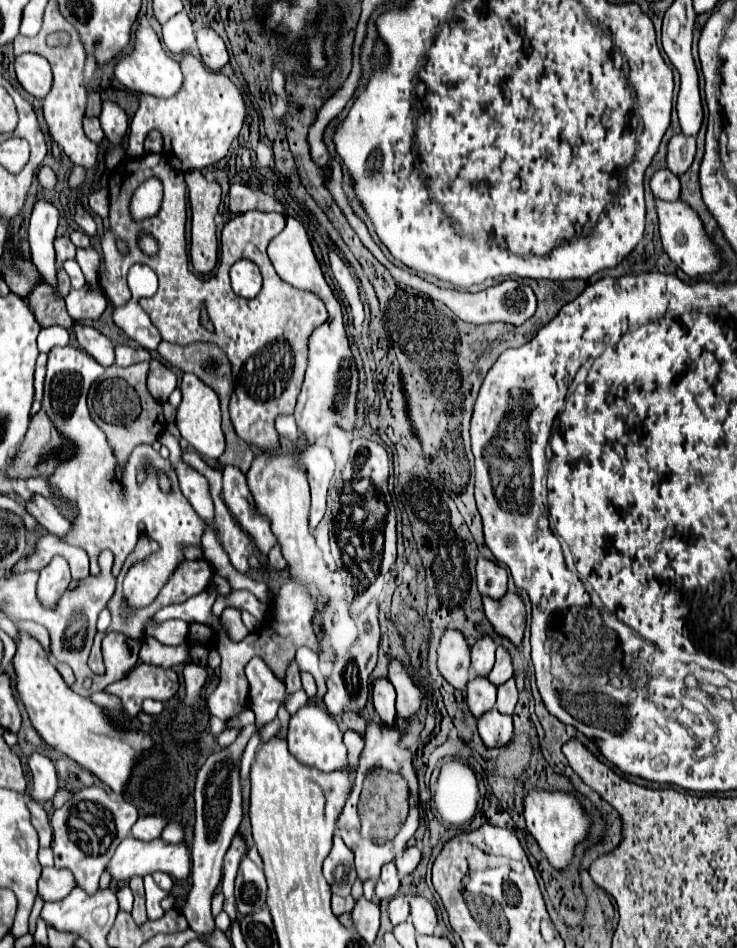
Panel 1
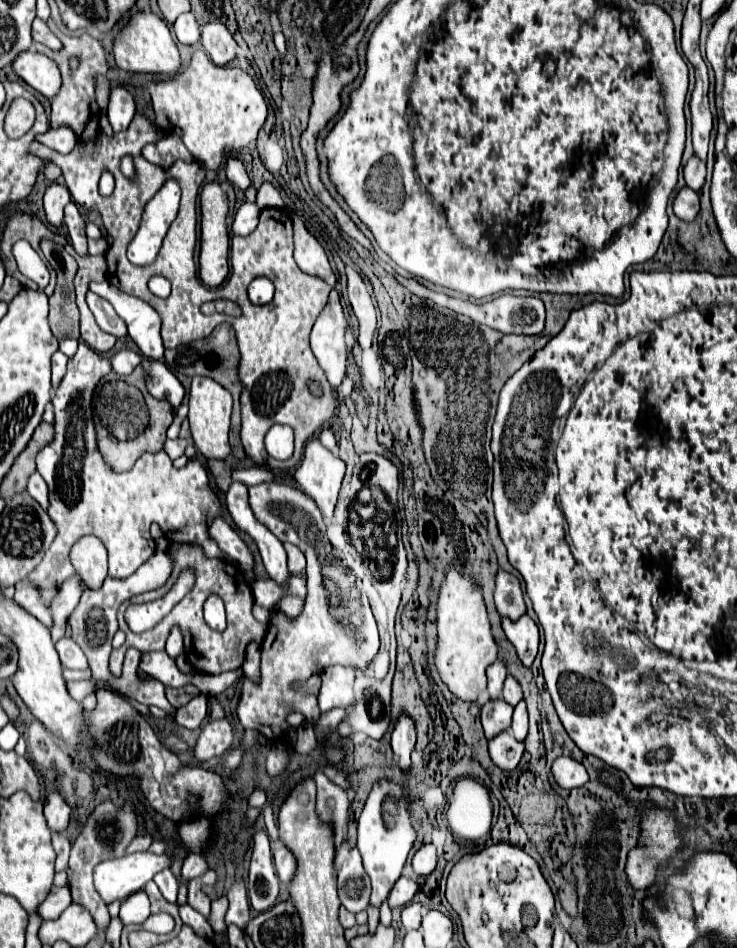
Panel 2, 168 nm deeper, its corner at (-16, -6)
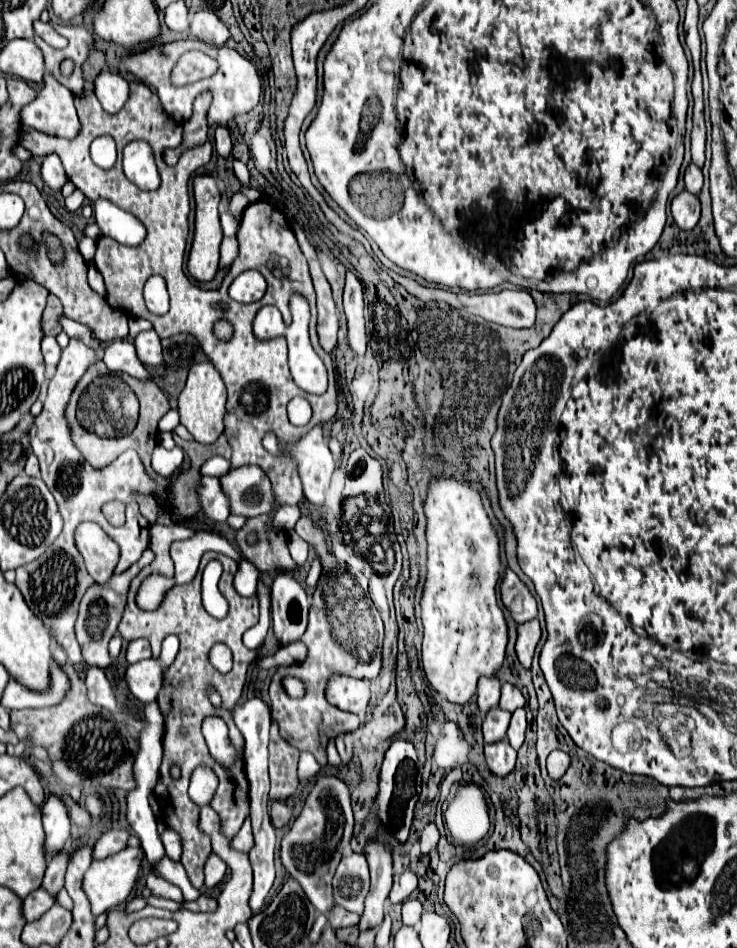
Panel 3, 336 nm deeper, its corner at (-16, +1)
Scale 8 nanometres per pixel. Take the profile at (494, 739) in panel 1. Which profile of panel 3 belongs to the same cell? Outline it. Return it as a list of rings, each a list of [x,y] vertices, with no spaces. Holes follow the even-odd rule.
[[[506,739],[500,743],[484,745],[484,757],[490,773],[494,773],[496,777],[506,777],[516,763],[516,751],[510,747]]]

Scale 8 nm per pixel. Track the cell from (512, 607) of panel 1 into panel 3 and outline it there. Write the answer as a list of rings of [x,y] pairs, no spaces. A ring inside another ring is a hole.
[[[534,619],[532,623],[522,623],[518,625],[518,641],[516,641],[516,655],[520,659],[520,663],[530,669],[530,663],[532,663],[532,657],[534,657],[534,651],[536,651],[536,645],[542,637],[542,629],[540,629],[540,623],[538,619]]]

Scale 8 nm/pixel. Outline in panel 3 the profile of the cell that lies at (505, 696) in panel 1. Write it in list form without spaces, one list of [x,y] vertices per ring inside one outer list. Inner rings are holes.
[[[524,709],[520,711],[514,711],[512,713],[512,721],[510,721],[510,727],[508,727],[508,741],[514,749],[520,749],[520,745],[524,743],[524,733],[526,733],[526,713]]]

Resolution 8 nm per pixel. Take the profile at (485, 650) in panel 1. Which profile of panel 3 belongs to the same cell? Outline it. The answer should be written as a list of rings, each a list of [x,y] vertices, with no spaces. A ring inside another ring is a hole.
[[[494,677],[494,679],[480,679],[478,683],[478,709],[480,713],[488,713],[492,707],[498,705],[498,699],[500,699],[500,681]]]

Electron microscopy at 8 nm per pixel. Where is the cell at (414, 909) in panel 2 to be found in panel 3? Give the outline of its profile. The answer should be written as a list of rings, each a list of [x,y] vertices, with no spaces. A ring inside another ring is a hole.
[[[408,899],[402,905],[402,921],[404,921],[404,925],[418,925],[420,915],[422,915],[422,905],[420,905],[418,899]]]

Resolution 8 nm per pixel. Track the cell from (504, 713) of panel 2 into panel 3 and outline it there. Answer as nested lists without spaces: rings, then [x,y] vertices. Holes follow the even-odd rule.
[[[494,707],[492,711],[488,711],[488,715],[484,717],[484,723],[482,723],[484,741],[486,743],[502,741],[506,737],[508,723],[510,723],[510,713],[508,711],[504,711],[500,707]]]

